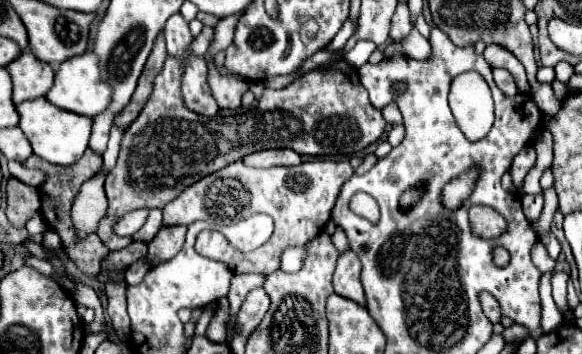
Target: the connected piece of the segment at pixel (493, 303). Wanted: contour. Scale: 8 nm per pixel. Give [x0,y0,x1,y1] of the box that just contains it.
[480,293,500,323]

